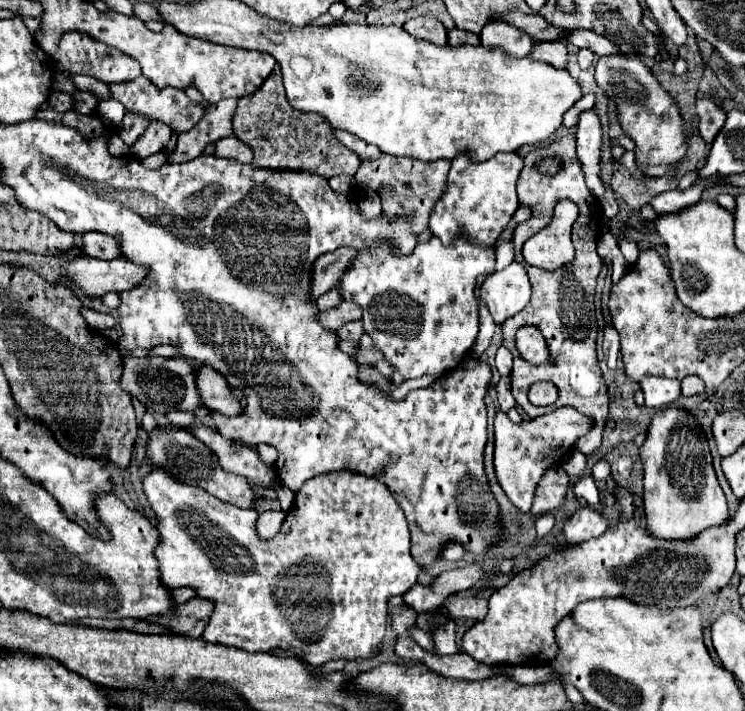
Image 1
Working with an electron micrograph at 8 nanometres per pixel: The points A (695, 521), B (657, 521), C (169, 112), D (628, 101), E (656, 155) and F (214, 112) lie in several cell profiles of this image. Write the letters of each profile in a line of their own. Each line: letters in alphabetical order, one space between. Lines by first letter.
A B
C
D E
F

